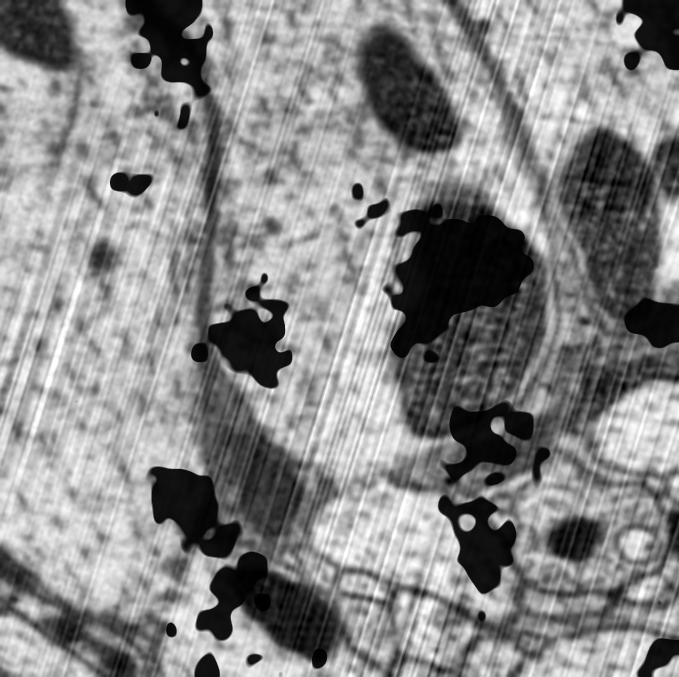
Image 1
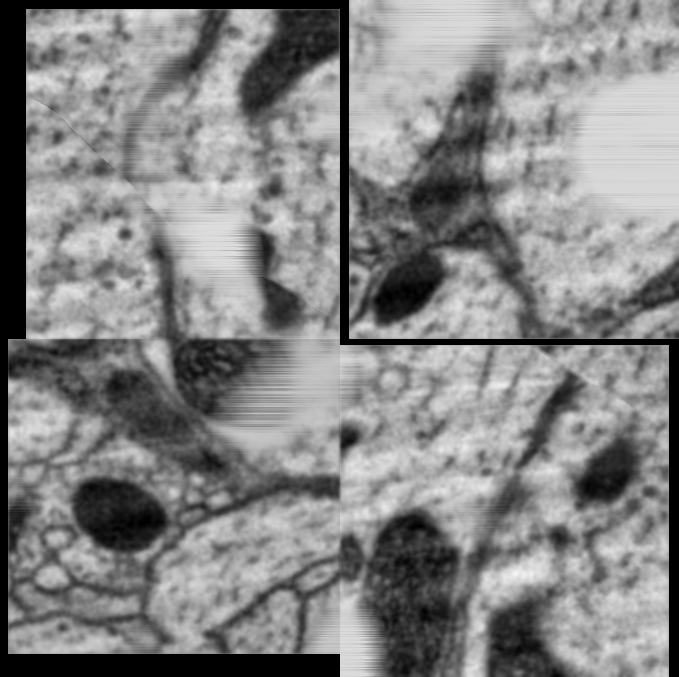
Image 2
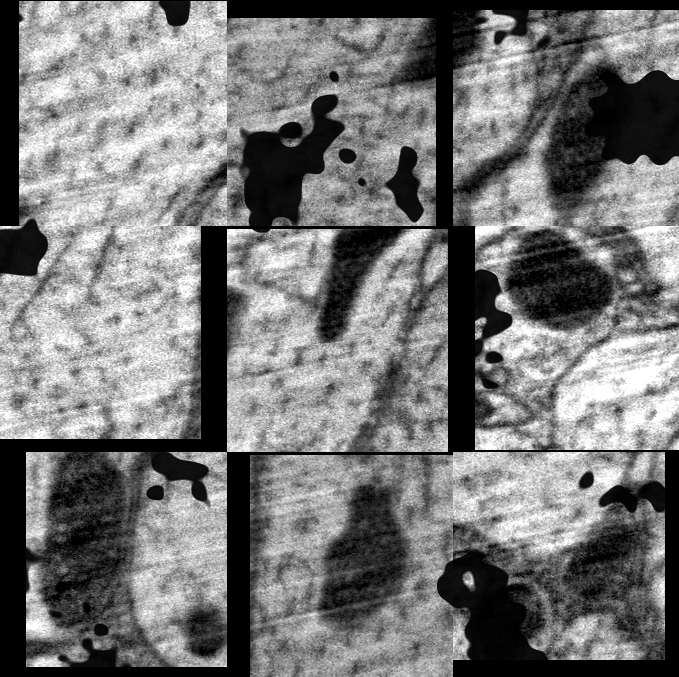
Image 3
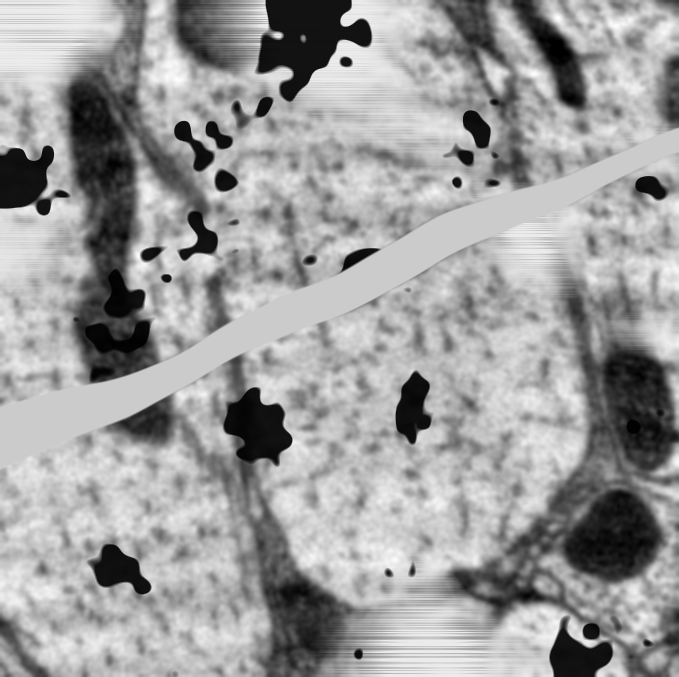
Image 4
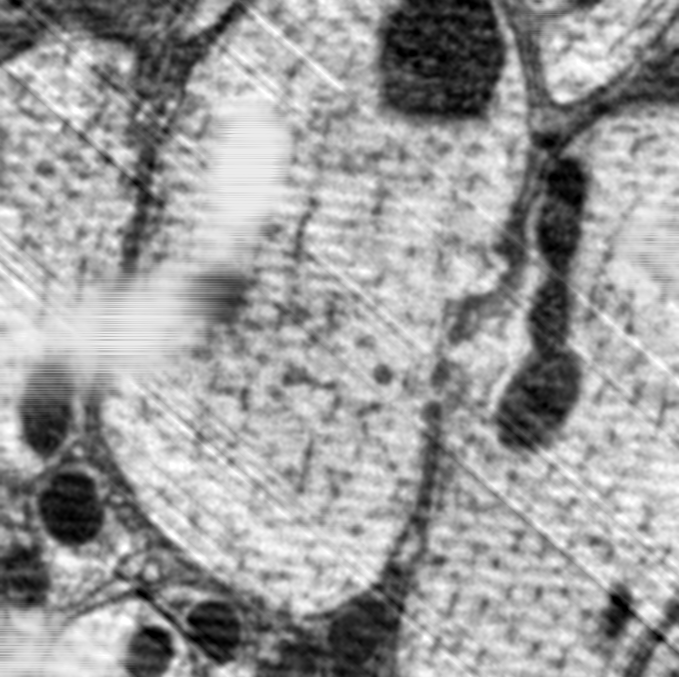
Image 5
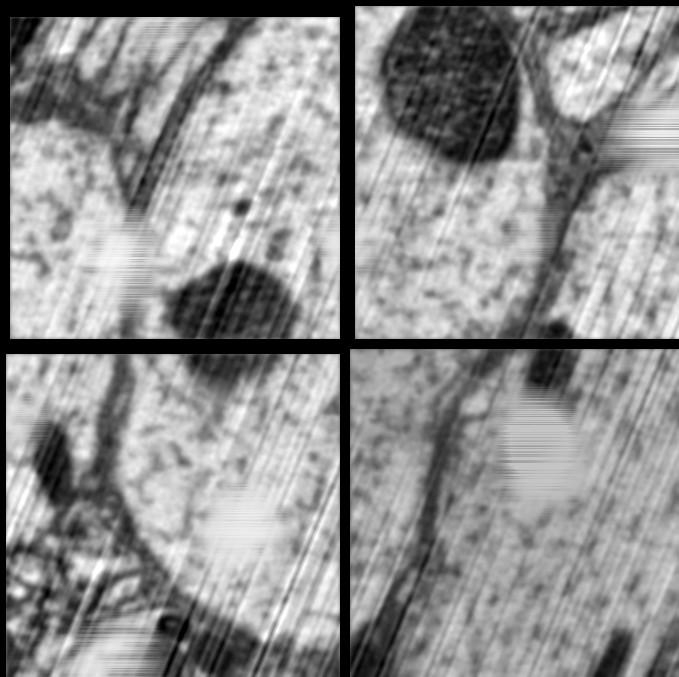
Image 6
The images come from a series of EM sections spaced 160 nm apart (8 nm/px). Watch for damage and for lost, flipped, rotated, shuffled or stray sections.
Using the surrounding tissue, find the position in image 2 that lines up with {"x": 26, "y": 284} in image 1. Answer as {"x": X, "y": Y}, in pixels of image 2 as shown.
{"x": 322, "y": 283}

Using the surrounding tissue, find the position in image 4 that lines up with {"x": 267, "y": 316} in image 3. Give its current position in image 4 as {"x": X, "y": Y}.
{"x": 628, "y": 77}

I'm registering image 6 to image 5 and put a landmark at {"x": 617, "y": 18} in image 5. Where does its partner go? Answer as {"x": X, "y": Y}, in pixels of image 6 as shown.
{"x": 632, "y": 24}

